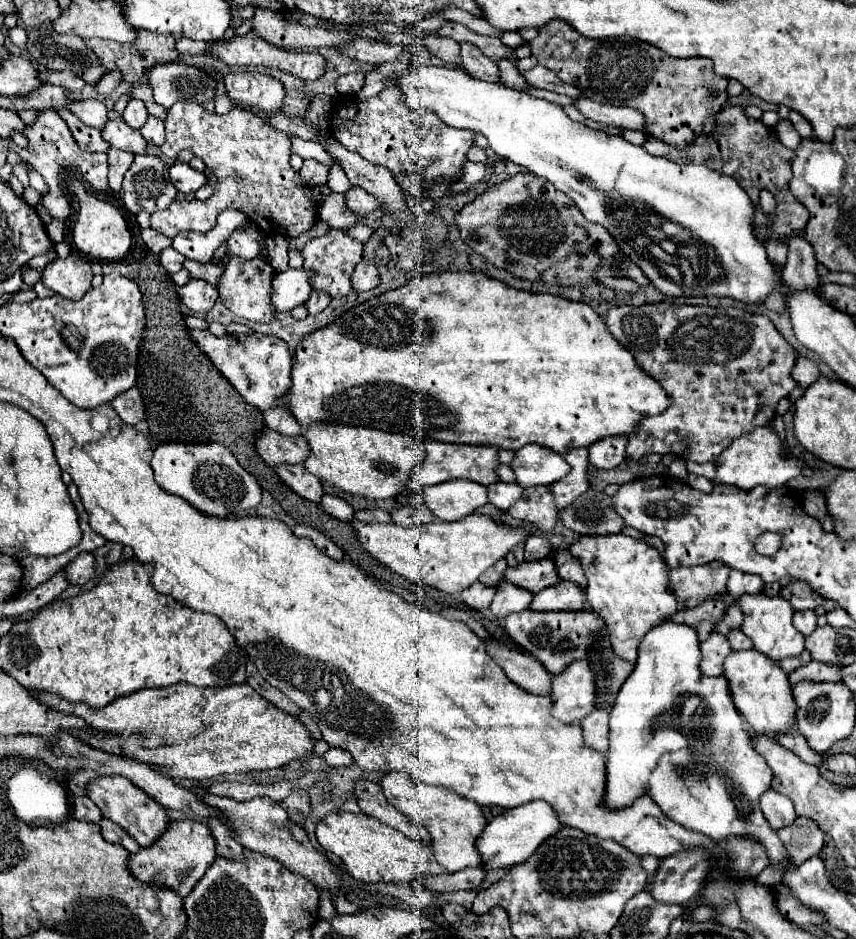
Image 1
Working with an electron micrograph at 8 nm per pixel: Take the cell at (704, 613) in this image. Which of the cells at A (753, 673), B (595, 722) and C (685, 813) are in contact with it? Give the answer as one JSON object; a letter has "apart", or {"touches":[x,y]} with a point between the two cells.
{"A":"apart","B":"apart","C":{"touches":[687,626]}}

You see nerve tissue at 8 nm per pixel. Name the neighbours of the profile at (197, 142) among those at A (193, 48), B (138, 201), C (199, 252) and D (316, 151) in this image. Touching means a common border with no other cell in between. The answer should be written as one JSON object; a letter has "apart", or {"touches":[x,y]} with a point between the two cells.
{"A":"apart","B":{"touches":[164,208]},"C":{"touches":[216,222]},"D":{"touches":[291,143]}}

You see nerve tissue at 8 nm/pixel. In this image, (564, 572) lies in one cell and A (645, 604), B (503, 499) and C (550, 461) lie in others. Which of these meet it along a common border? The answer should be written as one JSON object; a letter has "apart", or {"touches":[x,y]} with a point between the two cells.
{"A":{"touches":[580,565]},"B":"apart","C":"apart"}

